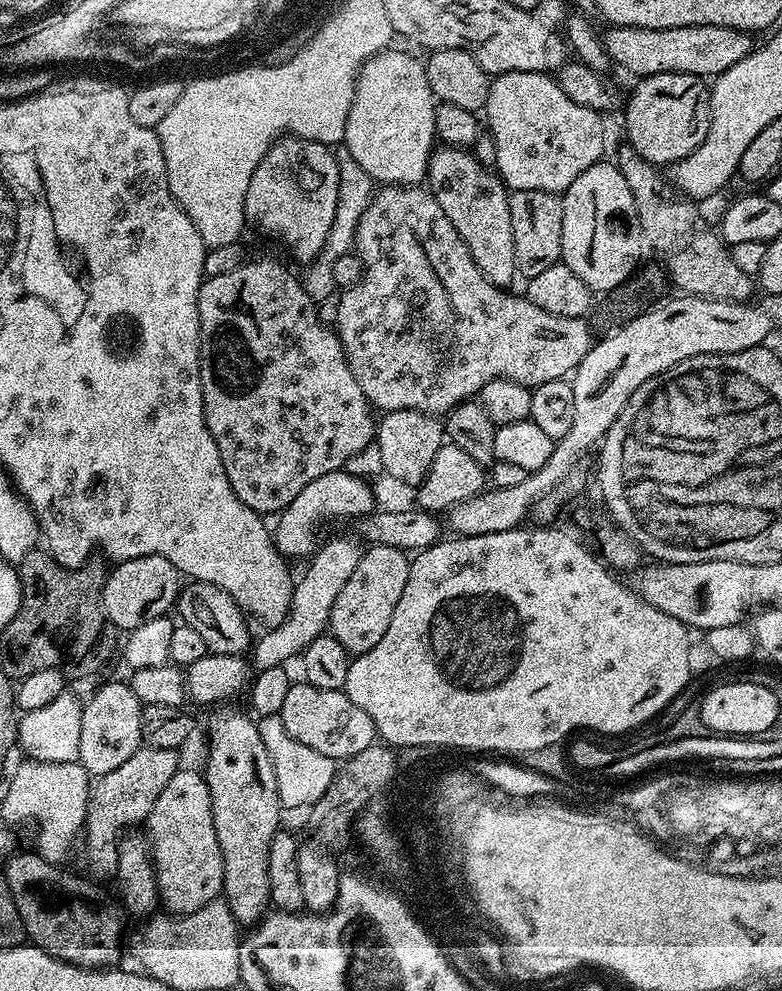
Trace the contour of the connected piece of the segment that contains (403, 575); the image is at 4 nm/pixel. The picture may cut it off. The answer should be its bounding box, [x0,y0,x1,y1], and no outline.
[328,544,409,654]

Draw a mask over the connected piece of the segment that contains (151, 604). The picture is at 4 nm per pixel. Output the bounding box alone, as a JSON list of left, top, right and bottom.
[102,556,181,630]

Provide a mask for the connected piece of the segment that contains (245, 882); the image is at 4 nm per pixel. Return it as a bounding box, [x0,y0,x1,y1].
[202,706,282,926]

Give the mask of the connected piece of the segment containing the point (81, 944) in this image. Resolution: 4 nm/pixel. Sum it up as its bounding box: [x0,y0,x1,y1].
[2,850,124,969]

